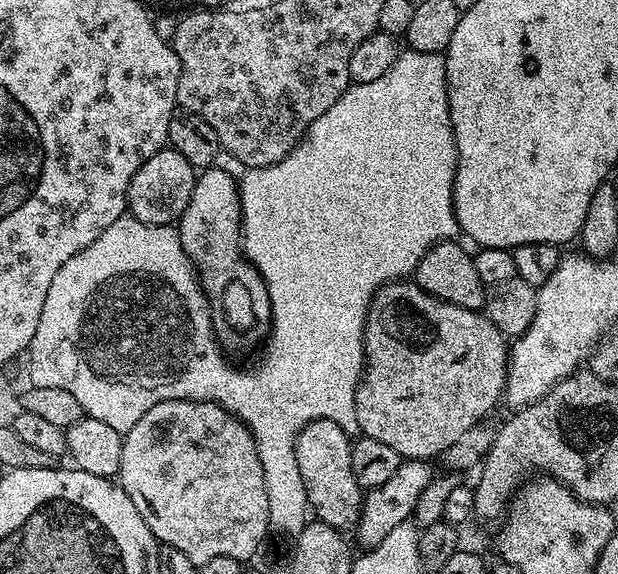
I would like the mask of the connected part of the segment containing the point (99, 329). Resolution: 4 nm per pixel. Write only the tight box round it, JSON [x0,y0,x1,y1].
[26,49,461,536]

